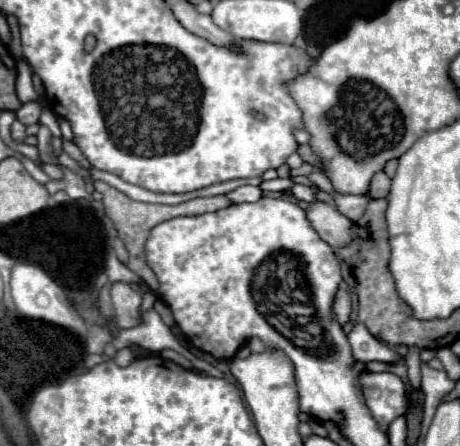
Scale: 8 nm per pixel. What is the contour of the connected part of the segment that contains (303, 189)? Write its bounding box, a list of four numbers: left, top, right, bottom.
[290,183,314,201]

